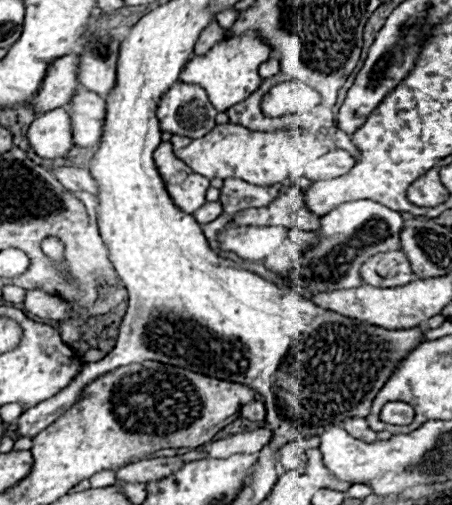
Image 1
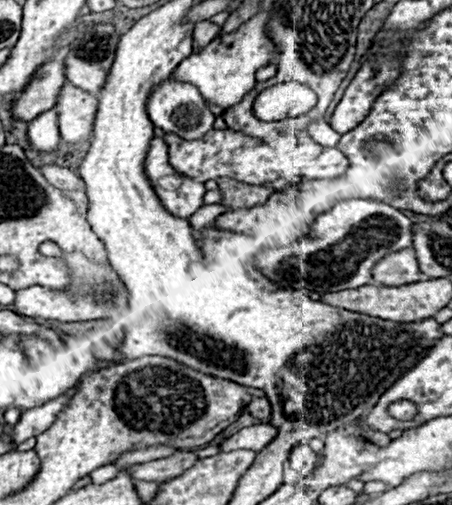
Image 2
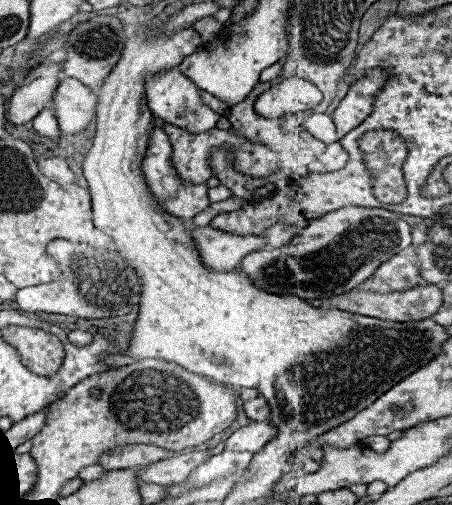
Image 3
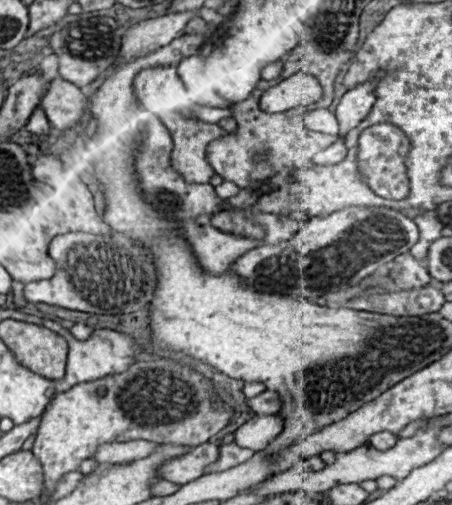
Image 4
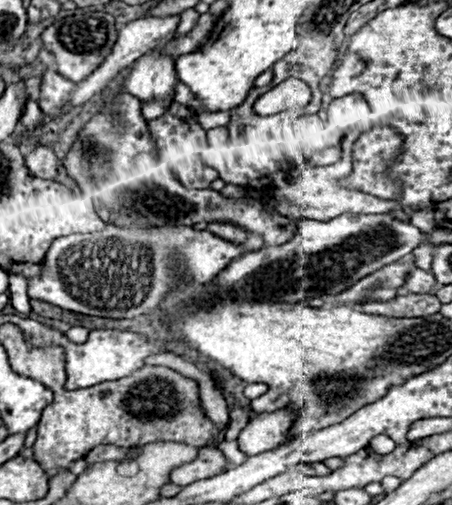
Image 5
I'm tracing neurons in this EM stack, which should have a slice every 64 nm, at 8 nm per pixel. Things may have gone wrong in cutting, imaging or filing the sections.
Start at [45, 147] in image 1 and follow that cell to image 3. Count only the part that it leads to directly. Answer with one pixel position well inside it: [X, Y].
[46, 123]

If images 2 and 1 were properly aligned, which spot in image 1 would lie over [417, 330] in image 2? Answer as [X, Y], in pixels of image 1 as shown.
[413, 332]

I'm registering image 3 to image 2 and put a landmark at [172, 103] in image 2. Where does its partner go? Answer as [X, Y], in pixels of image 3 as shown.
[176, 101]

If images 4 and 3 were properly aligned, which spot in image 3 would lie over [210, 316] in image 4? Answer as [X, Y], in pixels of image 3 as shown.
[206, 320]

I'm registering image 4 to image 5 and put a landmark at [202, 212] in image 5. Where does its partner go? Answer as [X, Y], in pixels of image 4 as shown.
[202, 209]

